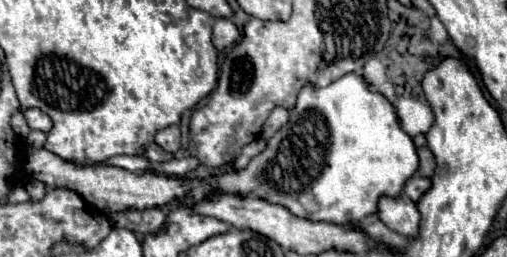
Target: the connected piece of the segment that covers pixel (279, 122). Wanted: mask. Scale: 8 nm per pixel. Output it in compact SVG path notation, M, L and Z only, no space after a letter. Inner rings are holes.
M275 108L269 114L269 118L267 118L267 140L287 122L287 118L289 118L289 112L285 108Z

